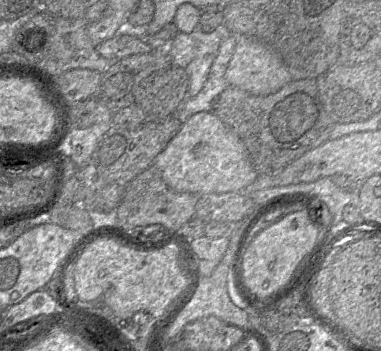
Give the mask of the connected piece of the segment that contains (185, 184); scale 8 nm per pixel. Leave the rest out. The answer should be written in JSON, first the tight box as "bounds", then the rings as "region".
{"bounds":[153,111,258,195],"region":[[[211,111],[196,113],[183,122],[166,148],[155,157],[153,165],[160,170],[164,182],[170,189],[195,195],[242,192],[258,177],[242,140]]]}

